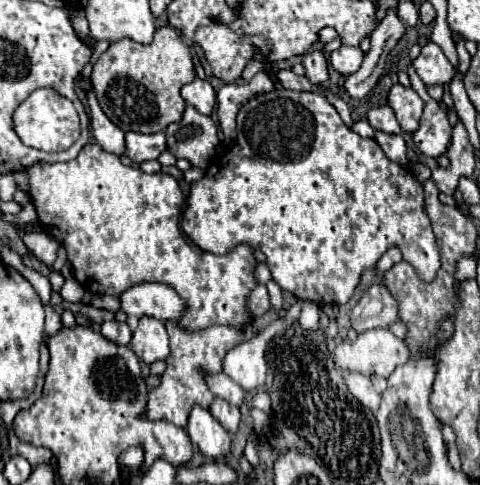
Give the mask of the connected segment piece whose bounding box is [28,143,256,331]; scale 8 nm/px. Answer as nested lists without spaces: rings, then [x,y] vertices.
[[[88,143],[82,147],[82,151],[78,153],[78,157],[74,161],[68,161],[68,163],[34,163],[32,167],[28,167],[28,185],[30,185],[30,201],[32,205],[36,207],[36,213],[38,213],[38,223],[42,225],[42,229],[52,235],[60,245],[64,245],[64,249],[68,251],[68,261],[72,263],[72,269],[74,269],[74,279],[90,293],[96,293],[96,295],[122,295],[126,293],[126,289],[134,287],[134,285],[140,285],[140,283],[164,283],[164,285],[170,285],[186,303],[188,303],[188,309],[186,309],[186,315],[178,321],[180,327],[186,327],[190,331],[200,331],[200,329],[206,329],[210,325],[244,325],[250,321],[248,313],[246,313],[246,297],[248,293],[256,287],[256,281],[254,281],[254,265],[256,265],[256,259],[254,259],[254,251],[250,245],[246,243],[240,243],[236,245],[234,249],[230,249],[226,255],[214,255],[214,253],[208,253],[208,251],[202,251],[198,247],[190,247],[190,241],[184,237],[182,229],[180,229],[180,217],[182,217],[182,209],[184,209],[184,195],[182,195],[182,189],[178,185],[178,181],[166,173],[154,173],[154,175],[148,175],[140,169],[134,169],[134,167],[128,167],[120,161],[120,157],[104,151],[98,143]]]

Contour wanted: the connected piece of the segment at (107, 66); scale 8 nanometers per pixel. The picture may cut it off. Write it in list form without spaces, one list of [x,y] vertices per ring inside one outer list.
[[[158,27],[150,45],[136,43],[132,39],[120,39],[110,43],[92,69],[92,87],[106,117],[122,131],[158,133],[170,123],[182,119],[186,101],[180,95],[182,85],[196,79],[194,57],[190,45],[178,35],[174,27]]]

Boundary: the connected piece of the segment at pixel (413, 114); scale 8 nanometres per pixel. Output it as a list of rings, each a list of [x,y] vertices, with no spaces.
[[[400,83],[394,85],[388,93],[388,105],[394,109],[404,131],[414,133],[414,129],[418,129],[424,103],[412,87],[408,89],[408,87],[402,87]]]

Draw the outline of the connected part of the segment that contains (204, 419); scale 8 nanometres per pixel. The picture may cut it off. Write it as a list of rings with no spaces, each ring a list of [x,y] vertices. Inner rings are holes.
[[[194,407],[188,419],[188,427],[186,427],[190,439],[194,441],[194,445],[200,449],[200,453],[204,457],[210,459],[218,459],[230,453],[230,445],[232,445],[232,437],[230,433],[210,415],[208,409],[202,407]]]

